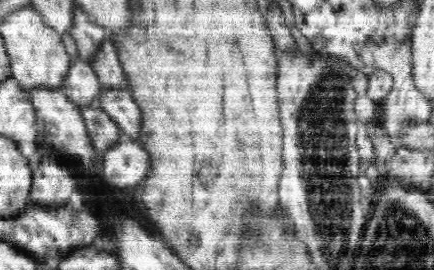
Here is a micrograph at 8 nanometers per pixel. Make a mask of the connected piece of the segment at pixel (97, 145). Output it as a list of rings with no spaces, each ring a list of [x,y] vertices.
[[[83,106],[80,110],[95,151],[105,153],[124,137],[113,119],[98,106]]]

